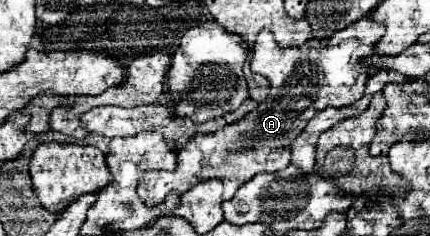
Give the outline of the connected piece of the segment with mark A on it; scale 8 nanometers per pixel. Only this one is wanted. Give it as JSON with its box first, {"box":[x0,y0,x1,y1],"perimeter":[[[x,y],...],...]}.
{"box":[137,18,385,206],"perimeter":[[[361,18],[331,38],[309,40],[297,48],[279,48],[273,36],[263,30],[253,48],[251,70],[271,80],[269,98],[253,112],[245,114],[239,122],[229,124],[215,134],[197,134],[191,138],[177,152],[177,168],[173,172],[145,174],[137,188],[139,198],[153,206],[163,202],[169,192],[183,194],[201,180],[219,178],[225,184],[223,200],[231,200],[237,188],[255,174],[287,168],[291,158],[291,140],[317,112],[327,106],[349,106],[361,98],[369,70],[359,66],[359,60],[375,52],[375,44],[383,34],[385,28],[381,24]]]}

